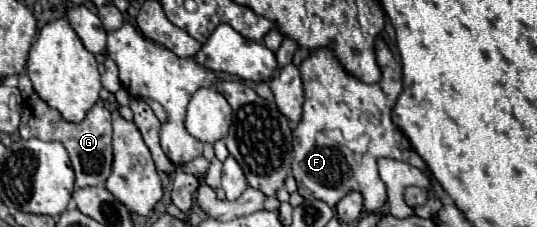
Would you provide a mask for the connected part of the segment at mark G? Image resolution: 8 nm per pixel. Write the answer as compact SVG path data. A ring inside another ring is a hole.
M34 92L22 106L20 118L20 138L40 138L40 140L58 140L70 154L72 168L76 174L76 186L102 186L112 172L112 126L110 126L110 110L102 104L94 104L82 122L68 122L60 116L58 110L50 108L44 100Z

